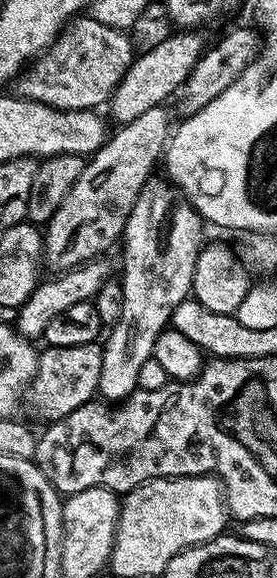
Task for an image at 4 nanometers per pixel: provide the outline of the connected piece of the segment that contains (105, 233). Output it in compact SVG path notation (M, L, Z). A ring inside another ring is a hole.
M162 104L153 107L144 112L141 116L131 120L125 125L118 125L114 134L113 131L106 137L101 147L93 153L86 161L83 172L79 176L79 180L75 180L75 184L71 188L71 192L67 192L67 196L63 200L63 204L59 204L59 212L55 212L55 216L43 230L45 239L45 256L44 265L49 266L50 271L64 272L74 270L76 266L83 266L86 262L92 262L100 259L101 254L113 241L120 239L125 233L125 225L131 216L131 208L135 208L135 200L139 196L139 192L145 186L150 178L154 177L156 168L162 161L166 145L171 137L171 122L169 126L169 106Z

